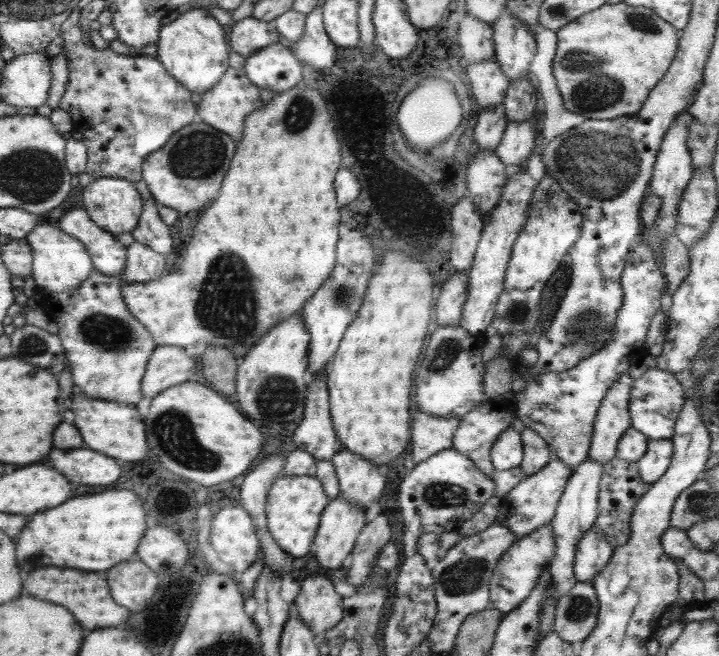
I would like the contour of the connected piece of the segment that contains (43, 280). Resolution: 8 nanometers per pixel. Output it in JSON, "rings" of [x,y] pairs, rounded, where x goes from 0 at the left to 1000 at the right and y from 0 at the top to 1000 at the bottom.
{"rings":[[[56,337],[47,345],[45,355],[35,361],[35,366],[45,377],[45,422],[53,439],[60,444],[83,448],[83,445],[106,442],[132,410],[118,375],[100,360],[90,357],[81,345],[75,346]]]}

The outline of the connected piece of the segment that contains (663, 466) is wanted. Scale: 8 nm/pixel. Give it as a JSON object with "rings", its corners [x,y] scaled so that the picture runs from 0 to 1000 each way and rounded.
{"rings":[[[901,669],[900,688],[887,701],[887,720],[896,735],[912,735],[930,712],[936,692],[933,669]]]}

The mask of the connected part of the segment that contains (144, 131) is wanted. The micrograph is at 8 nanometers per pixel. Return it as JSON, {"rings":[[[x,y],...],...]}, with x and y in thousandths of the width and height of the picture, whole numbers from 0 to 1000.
{"rings":[[[107,14],[83,41],[96,122],[82,165],[97,175],[104,197],[114,201],[122,236],[120,265],[131,273],[153,268],[195,277],[203,239],[227,226],[242,201],[275,183],[273,159],[260,134],[220,90],[131,73],[117,58],[110,27]]]}

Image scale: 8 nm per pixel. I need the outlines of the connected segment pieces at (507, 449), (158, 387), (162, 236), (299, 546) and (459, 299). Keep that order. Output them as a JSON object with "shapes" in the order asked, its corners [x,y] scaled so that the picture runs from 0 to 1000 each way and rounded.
{"shapes":[[[[707,651],[693,663],[682,684],[682,697],[690,718],[709,716],[725,709],[727,674],[725,660]]],[[[220,526],[196,579],[197,604],[211,607],[232,591],[259,584],[273,567],[273,553],[252,529]]],[[[214,305],[200,308],[192,341],[179,357],[186,363],[186,367],[211,378],[214,384],[221,384],[234,395],[234,387],[239,381],[239,360],[236,360],[234,343],[220,326]]],[[[389,723],[378,738],[370,762],[370,796],[373,808],[387,832],[408,851],[426,848],[439,817],[445,787],[456,771],[456,756],[448,735],[438,726],[395,726]]],[[[627,413],[602,468],[602,497],[637,495],[648,454],[651,454],[651,419],[643,413]]]]}

